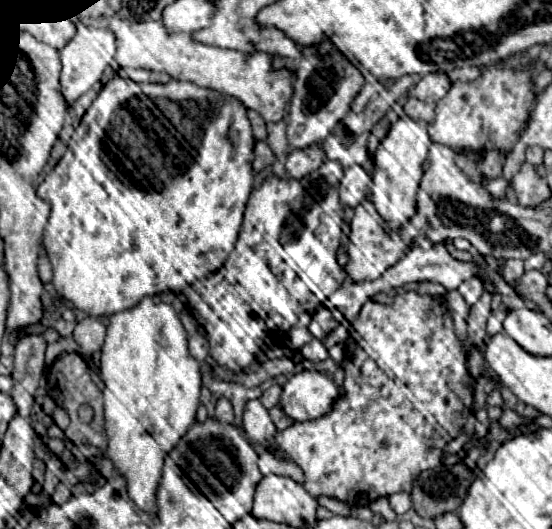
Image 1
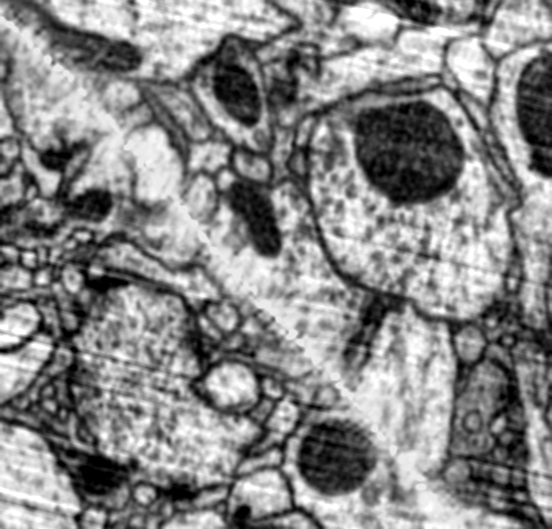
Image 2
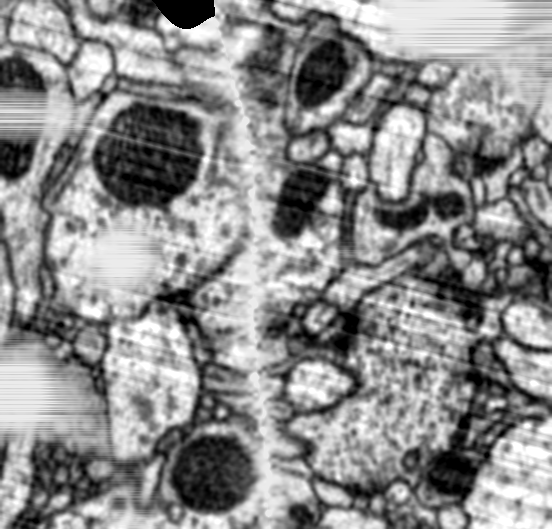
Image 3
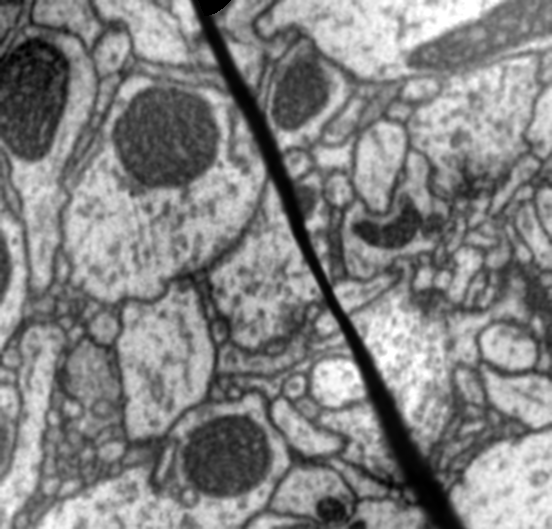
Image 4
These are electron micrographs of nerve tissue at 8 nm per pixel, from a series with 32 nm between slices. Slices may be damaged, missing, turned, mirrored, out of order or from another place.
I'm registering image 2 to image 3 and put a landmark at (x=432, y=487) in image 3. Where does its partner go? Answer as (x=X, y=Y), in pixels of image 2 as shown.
(x=111, y=488)

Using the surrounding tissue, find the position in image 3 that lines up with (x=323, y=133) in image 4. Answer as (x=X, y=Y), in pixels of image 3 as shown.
(x=345, y=111)

